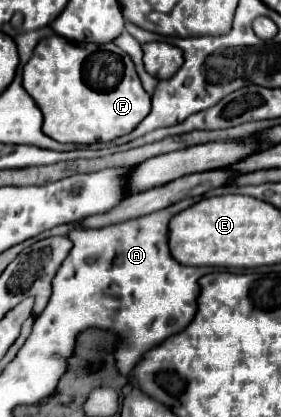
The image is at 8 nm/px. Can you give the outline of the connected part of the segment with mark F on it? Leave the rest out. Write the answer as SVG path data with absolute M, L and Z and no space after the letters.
M59 35L45 37L37 43L33 57L23 67L23 87L43 111L43 133L59 143L89 145L97 141L113 141L131 133L151 111L151 95L143 89L133 61L113 43L73 43Z

